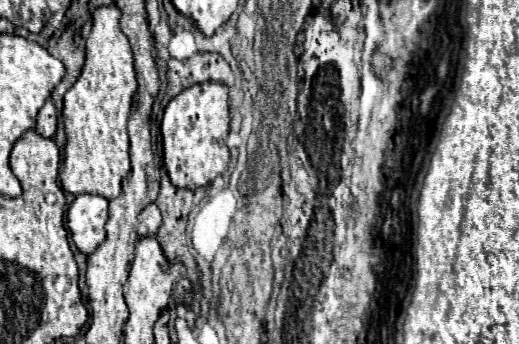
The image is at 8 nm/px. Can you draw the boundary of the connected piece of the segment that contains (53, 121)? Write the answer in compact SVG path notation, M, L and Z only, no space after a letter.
M52 98L46 100L46 104L42 106L42 110L38 112L38 126L36 126L36 132L46 136L46 138L52 138L56 134L56 124L58 124L58 112L56 112L56 106L52 102Z

